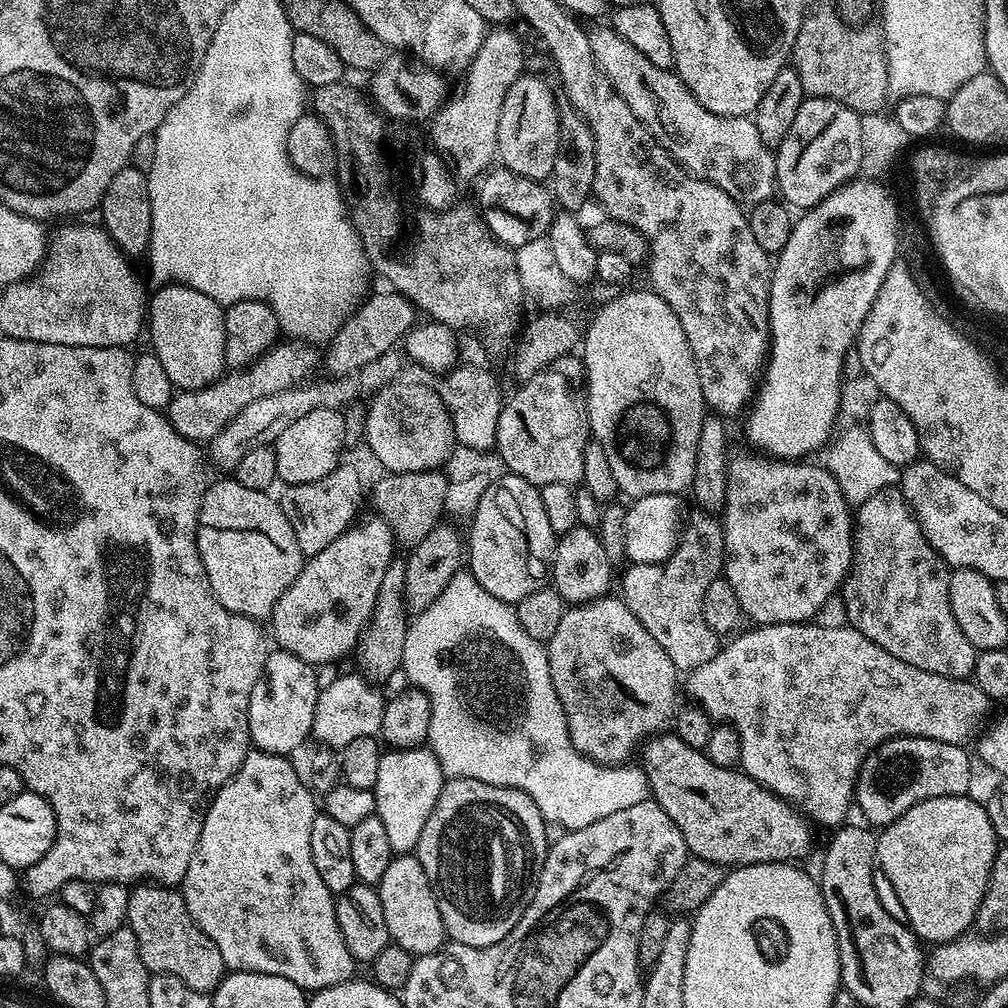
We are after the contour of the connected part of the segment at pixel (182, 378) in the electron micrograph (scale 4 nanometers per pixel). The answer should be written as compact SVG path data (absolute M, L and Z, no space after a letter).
M165 284L155 289L146 308L146 328L152 331L151 351L162 362L173 389L210 386L226 372L224 363L225 309L184 284Z

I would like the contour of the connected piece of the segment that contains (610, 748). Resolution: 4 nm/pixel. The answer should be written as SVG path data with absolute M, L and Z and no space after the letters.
M601 598L579 606L569 607L562 614L562 622L558 622L558 630L554 633L554 638L550 638L546 644L550 649L550 663L553 673L560 672L576 672L576 684L556 684L556 693L562 702L564 712L568 716L568 737L572 740L572 744L579 752L588 757L589 760L596 761L597 764L605 766L620 766L632 756L632 751L639 749L649 738L655 737L657 734L665 731L664 723L673 719L674 713L677 711L676 704L676 676L678 670L670 662L670 658L662 650L662 646L658 646L658 642L654 642L654 638L650 638L650 634L642 626L642 622L638 622L638 618L634 618L634 614L628 609L623 599Z

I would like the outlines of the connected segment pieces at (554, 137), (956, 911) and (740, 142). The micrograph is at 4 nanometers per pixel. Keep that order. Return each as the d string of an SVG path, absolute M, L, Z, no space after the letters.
M529 72L510 85L498 120L496 153L499 163L529 180L545 181L551 177L560 154L560 118L556 100L547 82Z
M967 794L939 796L918 802L879 833L876 860L879 871L882 876L884 871L884 876L904 911L903 919L908 927L921 941L933 940L933 945L941 946L963 937L969 931L967 928L973 927L976 912L980 909L980 903L988 889L997 847L996 831L985 805L972 800Z
M646 58L646 64L648 66L636 80L634 90L624 100L634 106L634 118L638 118L646 131L692 175L700 180L709 180L714 186L730 194L730 198L734 198L737 204L751 206L769 199L774 192L776 158L773 149L768 148L759 137L755 119L748 116L719 116L706 110L706 106L696 101L696 96L681 82L675 71L650 62L650 58Z

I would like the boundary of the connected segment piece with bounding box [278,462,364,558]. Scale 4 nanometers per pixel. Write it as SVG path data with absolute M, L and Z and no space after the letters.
M348 462L341 463L330 474L326 474L326 478L318 478L318 482L306 482L305 484L290 484L283 489L284 497L279 497L278 503L281 510L286 514L286 518L290 522L290 526L294 526L294 534L298 538L298 546L303 550L305 557L319 557L322 550L326 550L326 546L330 546L330 542L334 542L334 538L338 538L343 532L353 527L356 511L360 508L360 495L363 494L364 488L360 485L360 472L354 465Z

